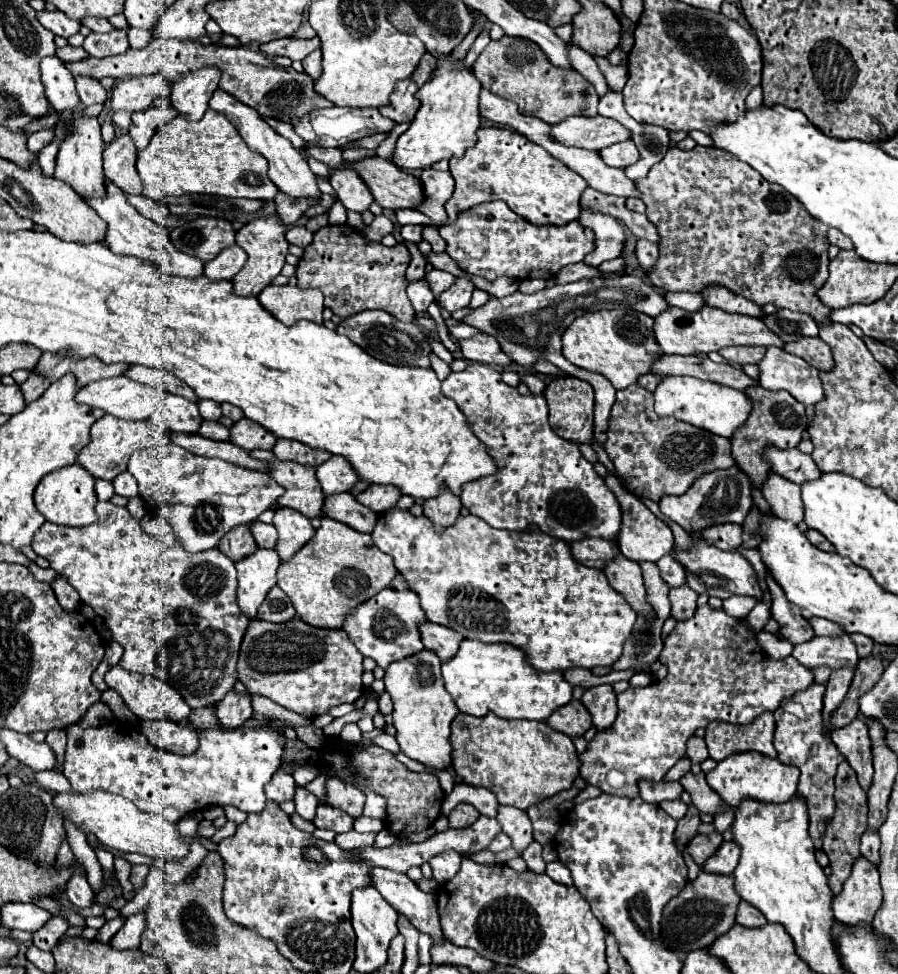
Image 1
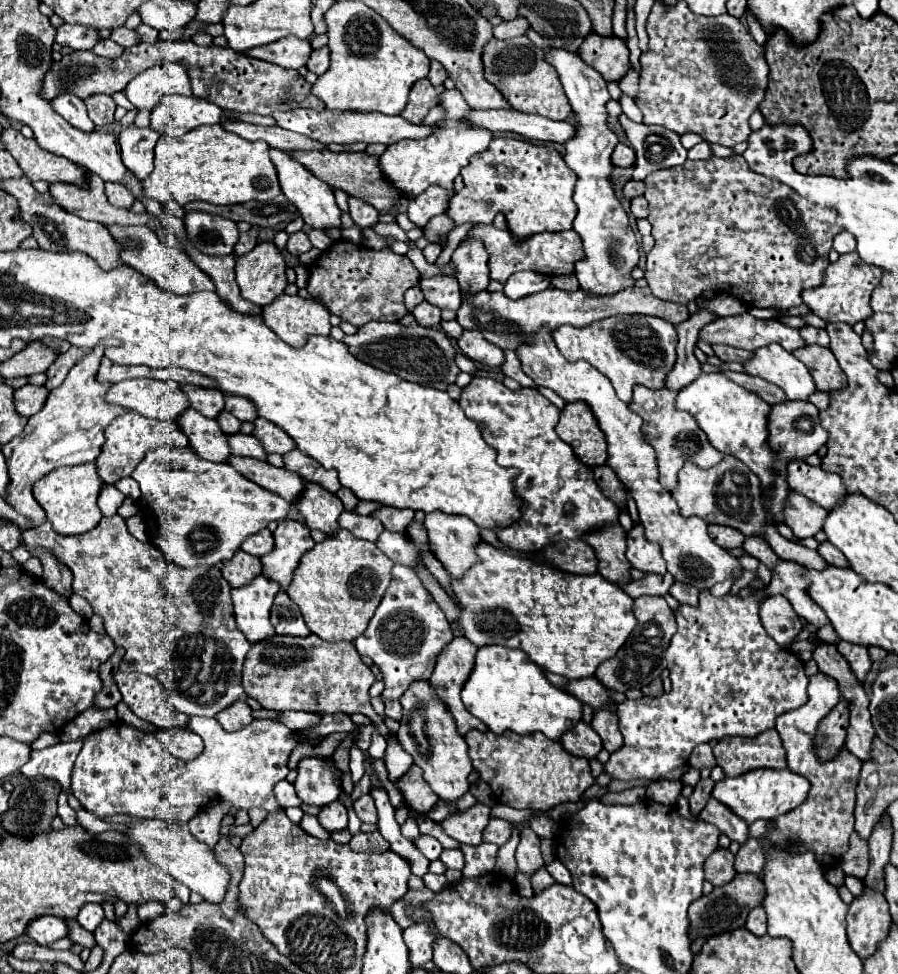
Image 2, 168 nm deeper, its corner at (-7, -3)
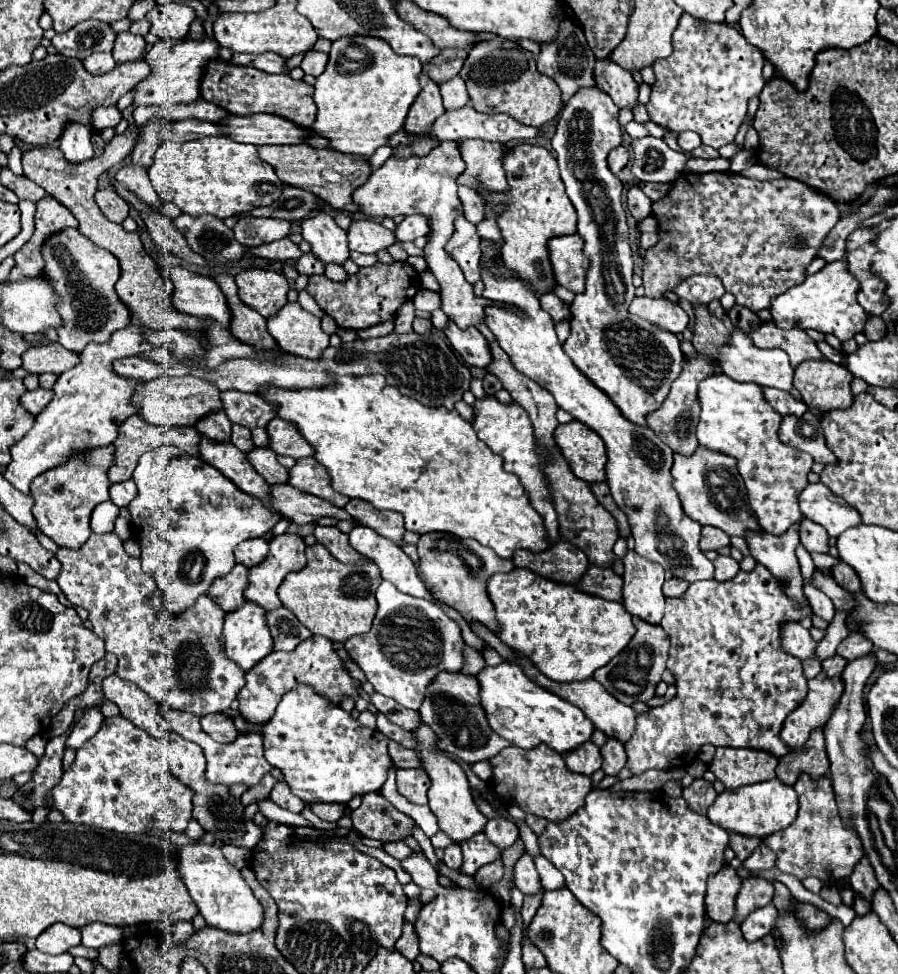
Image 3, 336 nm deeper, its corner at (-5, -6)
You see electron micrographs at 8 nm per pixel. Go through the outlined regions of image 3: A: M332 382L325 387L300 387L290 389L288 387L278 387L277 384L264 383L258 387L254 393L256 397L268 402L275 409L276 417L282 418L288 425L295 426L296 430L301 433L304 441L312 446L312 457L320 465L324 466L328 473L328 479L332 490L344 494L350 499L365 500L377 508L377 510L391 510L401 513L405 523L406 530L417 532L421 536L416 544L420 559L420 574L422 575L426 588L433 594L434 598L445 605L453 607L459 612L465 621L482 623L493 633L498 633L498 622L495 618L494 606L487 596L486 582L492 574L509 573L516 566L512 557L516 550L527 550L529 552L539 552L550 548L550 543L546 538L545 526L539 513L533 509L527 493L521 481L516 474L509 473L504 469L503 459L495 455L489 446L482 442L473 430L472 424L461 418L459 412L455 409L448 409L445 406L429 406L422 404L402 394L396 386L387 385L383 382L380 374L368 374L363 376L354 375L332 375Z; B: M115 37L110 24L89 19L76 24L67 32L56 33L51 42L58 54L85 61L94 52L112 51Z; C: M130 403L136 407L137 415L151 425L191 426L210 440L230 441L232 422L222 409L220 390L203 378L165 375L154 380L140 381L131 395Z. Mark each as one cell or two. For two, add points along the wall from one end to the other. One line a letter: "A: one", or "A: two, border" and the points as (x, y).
A: two, border (421, 535), (429, 531), (443, 531), (459, 537), (470, 537), (497, 555), (511, 559)
B: one
C: two, border (221, 409), (215, 409), (205, 414), (194, 426)

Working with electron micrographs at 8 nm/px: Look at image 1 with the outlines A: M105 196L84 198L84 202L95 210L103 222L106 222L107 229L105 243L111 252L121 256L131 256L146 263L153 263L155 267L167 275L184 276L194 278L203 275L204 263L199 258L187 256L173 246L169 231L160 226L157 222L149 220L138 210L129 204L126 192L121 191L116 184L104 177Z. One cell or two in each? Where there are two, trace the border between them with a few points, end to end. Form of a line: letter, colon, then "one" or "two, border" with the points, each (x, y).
A: one

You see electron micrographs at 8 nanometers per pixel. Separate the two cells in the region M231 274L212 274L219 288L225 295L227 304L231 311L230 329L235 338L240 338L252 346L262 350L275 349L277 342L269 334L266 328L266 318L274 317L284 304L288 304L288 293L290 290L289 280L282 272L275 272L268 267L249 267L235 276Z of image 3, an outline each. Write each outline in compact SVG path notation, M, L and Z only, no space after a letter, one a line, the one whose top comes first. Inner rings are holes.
M249 267L235 276L238 296L265 319L288 304L289 280L268 267Z
M225 273L210 276L223 291L229 305L232 334L235 335L235 338L240 338L262 350L275 349L277 342L274 342L273 336L267 331L266 319L239 299L237 284L233 277L231 274Z

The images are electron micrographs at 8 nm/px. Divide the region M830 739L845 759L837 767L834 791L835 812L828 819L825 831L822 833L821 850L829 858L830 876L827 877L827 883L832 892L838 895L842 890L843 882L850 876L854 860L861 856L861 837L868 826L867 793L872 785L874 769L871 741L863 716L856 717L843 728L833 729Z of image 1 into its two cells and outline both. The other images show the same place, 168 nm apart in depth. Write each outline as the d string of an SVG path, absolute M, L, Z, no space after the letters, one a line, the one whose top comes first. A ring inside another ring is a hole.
M863 716L856 717L843 728L833 729L830 739L844 756L847 764L856 771L858 782L864 793L868 793L872 785L874 769L871 741Z
M846 759L837 767L835 776L835 812L828 819L824 833L822 833L822 849L829 858L830 876L827 877L829 888L838 895L843 887L843 882L850 876L854 860L861 856L860 846L863 832L868 826L868 801L867 793L860 786L856 771L847 764Z

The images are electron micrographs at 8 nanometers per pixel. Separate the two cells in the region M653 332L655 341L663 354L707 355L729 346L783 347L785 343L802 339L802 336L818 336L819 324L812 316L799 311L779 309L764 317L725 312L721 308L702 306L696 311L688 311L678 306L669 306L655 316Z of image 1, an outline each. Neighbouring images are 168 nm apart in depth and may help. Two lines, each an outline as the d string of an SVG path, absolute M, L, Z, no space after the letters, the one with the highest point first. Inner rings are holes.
M669 306L655 316L653 332L655 341L663 354L707 355L729 346L783 347L785 344L772 330L767 328L761 317L725 312L721 308L702 306L696 311L688 311L678 306Z
M779 309L761 320L785 343L802 339L802 336L818 336L819 324L809 314L799 311Z

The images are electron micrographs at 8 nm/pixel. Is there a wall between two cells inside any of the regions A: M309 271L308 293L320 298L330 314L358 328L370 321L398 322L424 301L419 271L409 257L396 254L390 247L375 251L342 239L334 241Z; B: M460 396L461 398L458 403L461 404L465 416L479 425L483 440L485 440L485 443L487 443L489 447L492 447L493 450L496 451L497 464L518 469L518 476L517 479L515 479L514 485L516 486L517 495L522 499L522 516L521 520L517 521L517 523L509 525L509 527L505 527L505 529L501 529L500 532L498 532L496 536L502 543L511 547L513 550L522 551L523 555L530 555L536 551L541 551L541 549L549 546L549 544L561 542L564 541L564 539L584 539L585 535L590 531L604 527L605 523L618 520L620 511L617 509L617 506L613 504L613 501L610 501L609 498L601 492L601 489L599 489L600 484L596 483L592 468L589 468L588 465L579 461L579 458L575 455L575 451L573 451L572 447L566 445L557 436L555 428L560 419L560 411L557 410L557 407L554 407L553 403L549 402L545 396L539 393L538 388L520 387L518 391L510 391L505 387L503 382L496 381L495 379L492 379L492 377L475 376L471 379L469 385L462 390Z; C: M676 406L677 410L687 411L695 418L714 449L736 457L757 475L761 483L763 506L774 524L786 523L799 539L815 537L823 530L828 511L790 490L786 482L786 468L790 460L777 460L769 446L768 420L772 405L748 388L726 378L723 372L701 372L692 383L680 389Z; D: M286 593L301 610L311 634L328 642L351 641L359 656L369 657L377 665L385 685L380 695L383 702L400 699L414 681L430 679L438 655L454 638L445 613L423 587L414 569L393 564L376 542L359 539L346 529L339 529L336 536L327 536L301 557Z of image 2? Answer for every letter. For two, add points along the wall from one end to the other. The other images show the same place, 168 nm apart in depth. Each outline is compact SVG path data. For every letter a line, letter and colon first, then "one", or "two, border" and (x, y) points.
A: two, border (419, 284), (415, 283), (404, 293), (403, 304), (408, 312)
B: one
C: two, border (790, 490), (783, 509), (784, 522)
D: two, border (393, 564), (390, 570), (390, 580), (366, 628), (351, 641)

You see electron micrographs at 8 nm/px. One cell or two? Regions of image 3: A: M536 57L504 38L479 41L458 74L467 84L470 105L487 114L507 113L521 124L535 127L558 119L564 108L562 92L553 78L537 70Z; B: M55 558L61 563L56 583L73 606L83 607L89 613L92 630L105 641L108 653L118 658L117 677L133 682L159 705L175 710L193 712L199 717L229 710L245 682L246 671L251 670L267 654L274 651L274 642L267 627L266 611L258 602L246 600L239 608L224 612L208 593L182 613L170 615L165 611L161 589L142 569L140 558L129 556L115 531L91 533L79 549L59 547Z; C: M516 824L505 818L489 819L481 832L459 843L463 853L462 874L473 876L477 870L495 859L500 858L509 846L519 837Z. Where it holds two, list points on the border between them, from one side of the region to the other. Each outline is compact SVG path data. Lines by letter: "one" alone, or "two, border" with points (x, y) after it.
A: one
B: two, border (226, 612), (221, 630), (221, 643), (226, 653), (242, 669), (246, 670)
C: two, border (483, 831), (484, 835), (500, 853)

